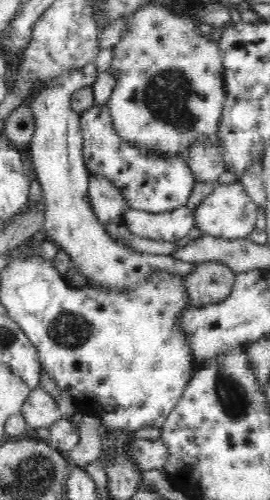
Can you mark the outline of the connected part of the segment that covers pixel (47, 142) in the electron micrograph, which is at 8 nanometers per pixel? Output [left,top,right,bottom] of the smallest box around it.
[28,64,193,288]

